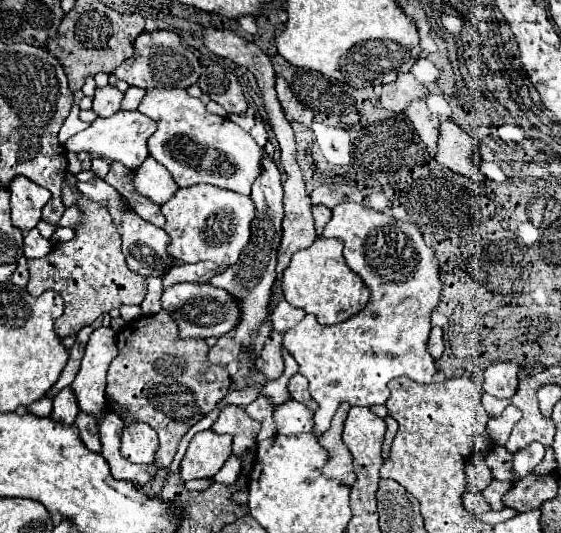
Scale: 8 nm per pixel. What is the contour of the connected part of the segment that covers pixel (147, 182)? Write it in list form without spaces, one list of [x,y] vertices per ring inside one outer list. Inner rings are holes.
[[[147,157],[135,171],[133,185],[139,195],[151,199],[157,205],[167,203],[179,189],[169,171],[165,171],[165,167],[161,167],[161,163],[157,163],[153,157]]]

